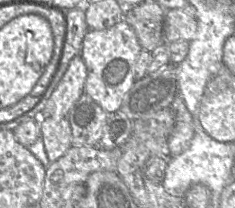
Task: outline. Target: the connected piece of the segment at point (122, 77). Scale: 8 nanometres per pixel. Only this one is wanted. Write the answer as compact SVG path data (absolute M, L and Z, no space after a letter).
M126 20L103 30L89 29L86 33L81 50L87 68L84 91L107 113L119 111L125 94L135 82L135 65L142 49Z

